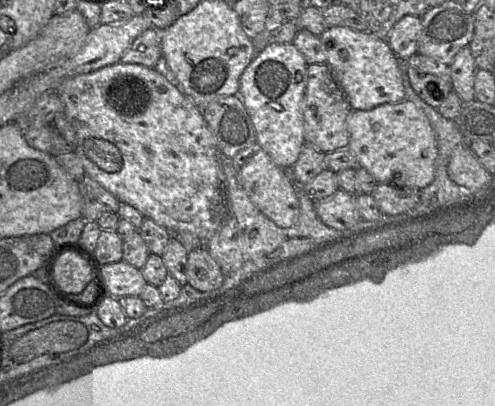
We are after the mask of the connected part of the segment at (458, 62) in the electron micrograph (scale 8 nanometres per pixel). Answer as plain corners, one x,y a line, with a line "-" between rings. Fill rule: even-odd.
469,46
461,48
450,64
450,76
453,90
463,102
475,99
474,81
478,69

